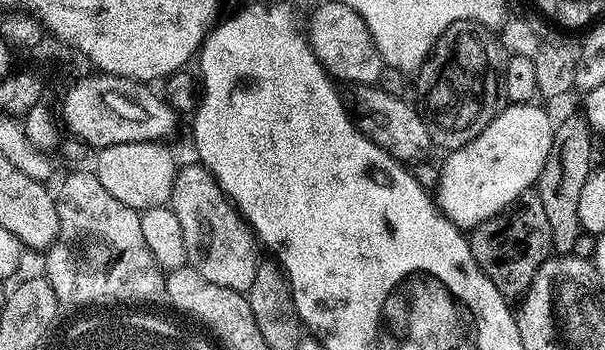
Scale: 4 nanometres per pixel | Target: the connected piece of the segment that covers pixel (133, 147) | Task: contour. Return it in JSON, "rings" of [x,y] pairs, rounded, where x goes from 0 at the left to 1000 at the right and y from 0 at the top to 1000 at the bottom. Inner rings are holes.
{"rings":[[[240,400],[162,426],[159,446],[164,449],[157,457],[154,489],[167,531],[174,531],[193,577],[207,577],[207,589],[225,600],[268,594],[283,569],[293,489],[289,446],[276,417],[269,406]]]}

